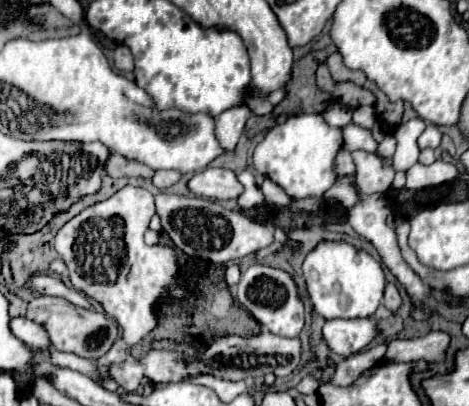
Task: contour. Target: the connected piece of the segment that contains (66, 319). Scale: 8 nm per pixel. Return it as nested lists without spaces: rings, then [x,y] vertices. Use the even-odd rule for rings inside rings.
[[[35,297],[29,301],[29,309],[27,309],[27,319],[43,325],[49,333],[51,343],[59,349],[59,351],[67,351],[67,353],[75,353],[79,357],[85,359],[99,359],[103,357],[115,343],[117,339],[117,323],[97,311],[87,311],[81,307],[73,307],[69,303],[65,303],[61,297]]]

